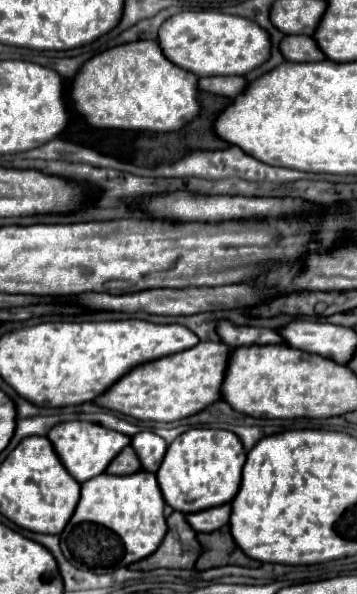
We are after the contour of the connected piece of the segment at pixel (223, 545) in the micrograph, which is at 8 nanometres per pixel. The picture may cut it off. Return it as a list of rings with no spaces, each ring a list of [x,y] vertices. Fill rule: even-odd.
[[[224,526],[212,534],[198,534],[198,540],[204,548],[202,556],[196,562],[196,570],[208,570],[224,564],[238,564],[248,568],[258,568],[260,562],[248,558],[234,542],[230,528]]]

